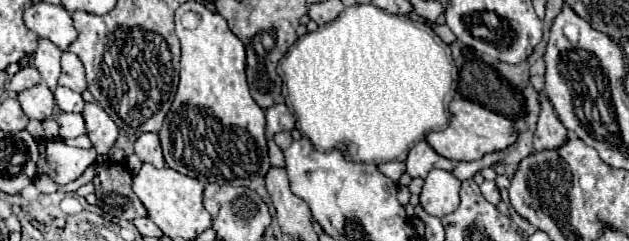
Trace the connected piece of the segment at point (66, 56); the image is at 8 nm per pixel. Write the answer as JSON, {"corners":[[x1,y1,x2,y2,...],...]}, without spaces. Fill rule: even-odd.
{"corners":[[63,52,61,68,63,68,63,72,61,72,61,78,59,78,59,86,71,88,75,92,85,92,87,90,83,64,73,52]]}

